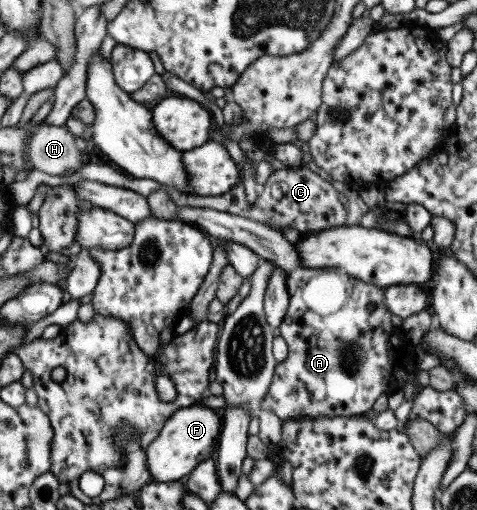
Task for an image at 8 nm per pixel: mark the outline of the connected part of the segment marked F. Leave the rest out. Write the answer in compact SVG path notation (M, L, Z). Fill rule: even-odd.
M200 403L176 410L165 422L161 433L146 449L147 466L153 482L184 480L201 462L215 455L222 429L223 415L220 411Z

